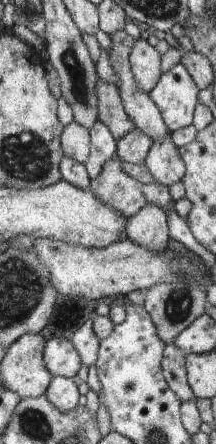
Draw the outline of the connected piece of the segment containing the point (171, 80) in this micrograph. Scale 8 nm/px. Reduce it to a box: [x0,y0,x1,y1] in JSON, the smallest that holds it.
[150,62,198,132]

